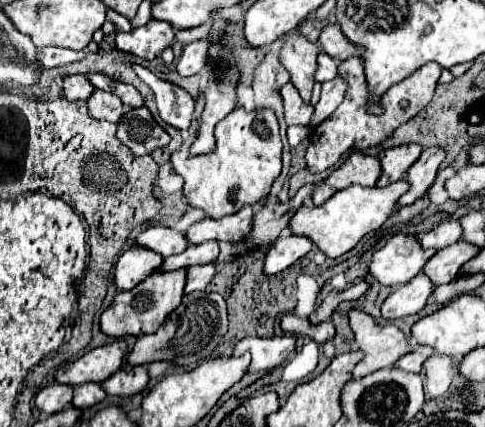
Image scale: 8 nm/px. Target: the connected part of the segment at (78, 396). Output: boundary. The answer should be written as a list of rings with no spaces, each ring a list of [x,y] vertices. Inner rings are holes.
[[[84,383],[80,387],[74,387],[72,405],[76,409],[88,409],[88,407],[100,403],[104,397],[106,397],[106,393],[100,387],[100,383]]]

